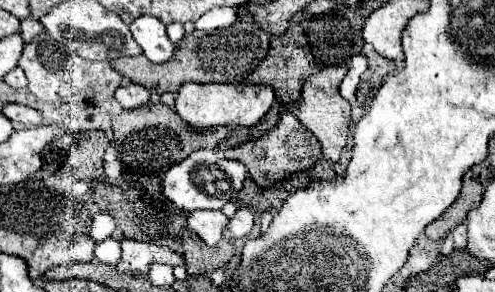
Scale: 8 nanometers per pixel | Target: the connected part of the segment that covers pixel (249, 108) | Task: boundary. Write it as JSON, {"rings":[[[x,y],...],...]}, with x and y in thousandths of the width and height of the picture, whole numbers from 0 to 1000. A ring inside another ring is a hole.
{"rings":[[[370,288],[358,315],[358,390],[398,445],[430,432],[515,432],[547,370],[556,315],[543,295],[475,295],[475,288]]]}

